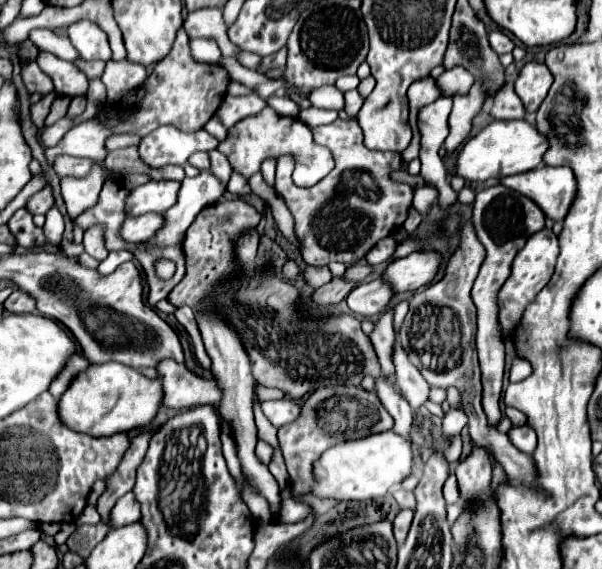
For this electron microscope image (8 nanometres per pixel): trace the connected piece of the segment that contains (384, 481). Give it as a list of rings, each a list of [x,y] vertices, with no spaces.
[[[393,430],[369,434],[369,438],[343,440],[321,454],[313,464],[315,486],[311,490],[317,498],[333,498],[339,502],[349,500],[379,500],[385,492],[393,492],[413,472],[411,444]]]

